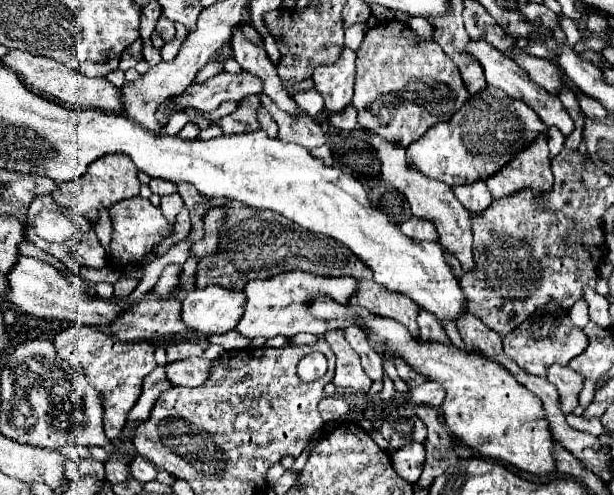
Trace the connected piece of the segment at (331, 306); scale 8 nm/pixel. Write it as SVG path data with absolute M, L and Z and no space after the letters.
M317 298L311 310L313 316L325 320L355 320L359 326L365 322L369 330L389 342L389 352L393 356L405 358L415 370L421 370L425 378L441 382L447 390L447 398L441 406L445 424L463 446L477 450L483 458L509 462L511 466L535 476L555 472L557 462L553 456L553 436L541 400L537 400L533 392L525 390L525 386L521 386L509 372L501 370L501 366L493 366L489 358L481 358L469 350L457 350L453 344L413 342L405 326L389 322L389 318L365 318L361 306L337 306L331 298Z

